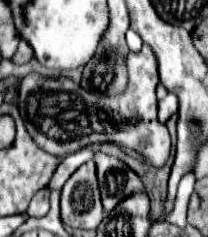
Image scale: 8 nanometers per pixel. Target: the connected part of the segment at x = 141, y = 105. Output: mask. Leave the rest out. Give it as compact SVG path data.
M143 44L141 52L137 54L129 52L127 70L129 82L125 90L105 98L95 98L95 94L83 90L83 86L67 76L47 78L37 72L27 74L17 90L17 106L27 132L31 134L31 138L35 138L37 146L47 150L49 154L61 156L75 152L87 144L115 142L143 154L149 164L161 168L169 158L171 138L167 126L157 118L157 60L147 44Z

